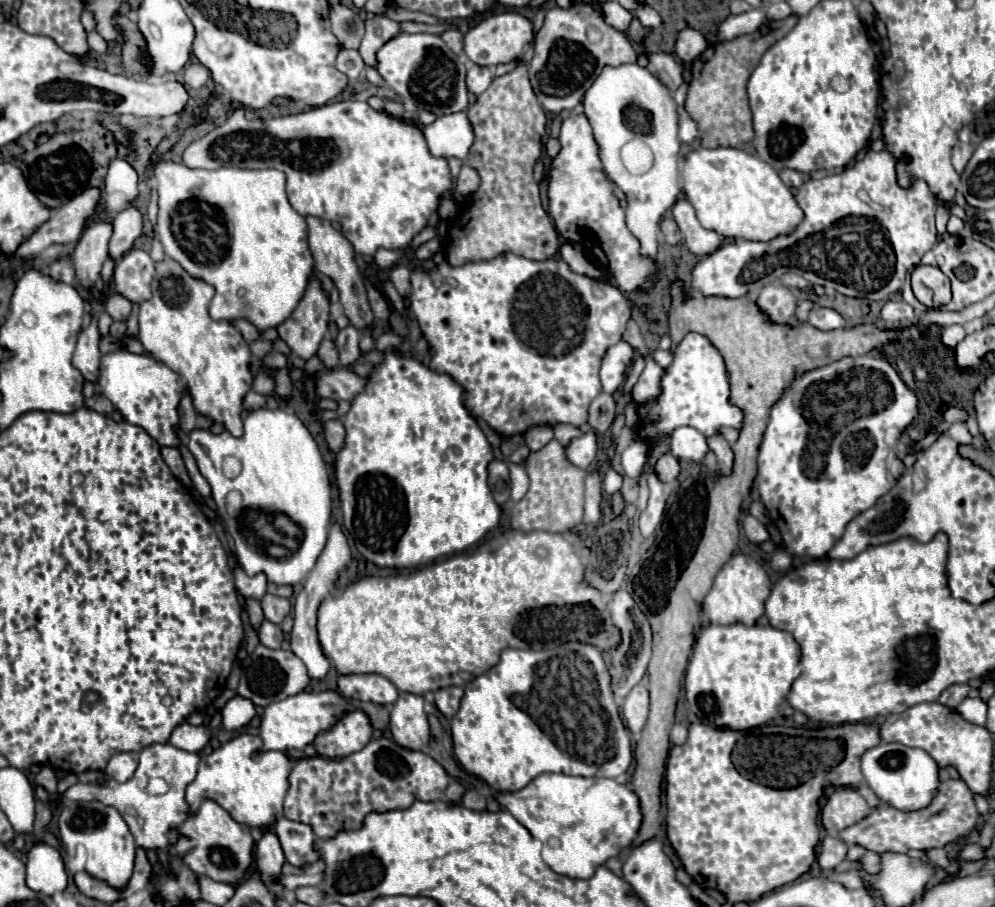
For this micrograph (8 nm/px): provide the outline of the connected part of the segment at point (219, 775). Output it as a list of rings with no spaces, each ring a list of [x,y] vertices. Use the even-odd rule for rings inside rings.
[[[239,734],[215,748],[211,754],[201,756],[197,778],[187,786],[185,800],[191,810],[199,810],[203,800],[215,800],[225,808],[231,818],[247,828],[271,828],[277,814],[283,814],[283,798],[289,790],[289,772],[293,762],[285,752],[261,752],[261,738],[251,734]],[[253,754],[259,754],[257,760]]]

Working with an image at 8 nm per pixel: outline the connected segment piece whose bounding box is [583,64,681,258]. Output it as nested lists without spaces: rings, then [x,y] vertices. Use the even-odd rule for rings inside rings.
[[[639,64],[605,66],[583,96],[585,116],[593,128],[595,140],[601,150],[601,160],[605,172],[627,196],[627,228],[641,242],[641,252],[645,256],[657,256],[657,234],[661,216],[671,210],[681,192],[679,188],[679,116],[677,104],[669,90]],[[629,140],[643,140],[651,148],[655,160],[649,172],[633,176],[627,172],[621,160],[621,148]]]

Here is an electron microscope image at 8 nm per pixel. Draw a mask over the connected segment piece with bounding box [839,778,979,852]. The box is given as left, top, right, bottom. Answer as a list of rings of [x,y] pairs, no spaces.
[[[947,780],[941,782],[939,794],[933,798],[931,806],[919,812],[899,812],[887,804],[879,804],[867,818],[851,828],[839,832],[839,838],[851,844],[861,844],[873,852],[907,852],[911,848],[929,850],[929,848],[943,848],[963,836],[967,836],[979,820],[979,812],[975,808],[973,792],[967,788],[963,780]]]

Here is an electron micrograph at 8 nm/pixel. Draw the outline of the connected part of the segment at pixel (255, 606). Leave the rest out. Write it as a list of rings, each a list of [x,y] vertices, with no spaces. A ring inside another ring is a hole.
[[[257,600],[247,602],[247,614],[249,614],[249,624],[257,630],[261,626],[261,622],[263,622],[263,610],[261,610]]]

